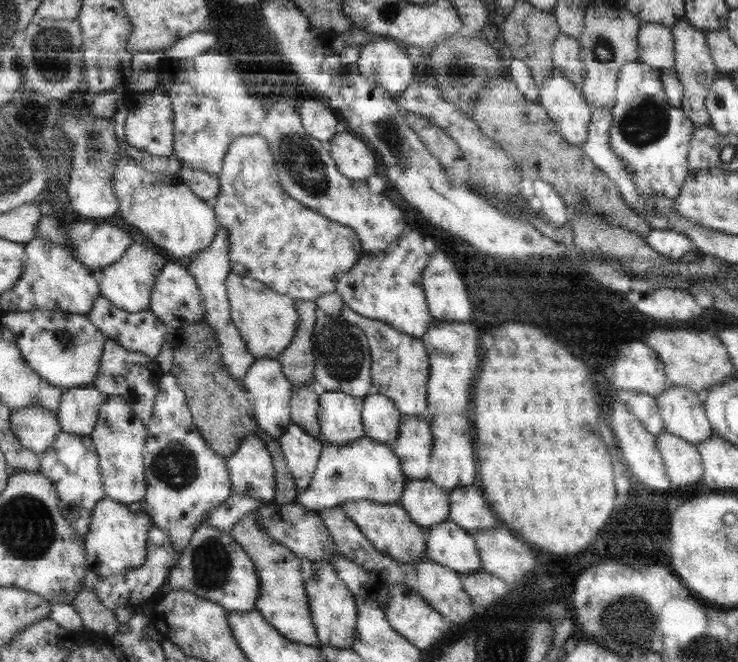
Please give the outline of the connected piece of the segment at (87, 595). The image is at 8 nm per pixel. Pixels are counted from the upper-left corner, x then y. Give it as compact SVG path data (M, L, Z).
M86 589L76 595L72 606L80 615L84 628L92 632L111 637L121 627L115 614Z

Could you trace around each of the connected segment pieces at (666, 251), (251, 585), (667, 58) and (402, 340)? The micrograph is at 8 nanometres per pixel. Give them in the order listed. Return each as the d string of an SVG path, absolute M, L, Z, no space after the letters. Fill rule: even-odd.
M652 228L646 237L647 245L662 256L677 262L683 256L695 249L694 243L682 232L672 230L658 230Z
M207 525L199 526L194 532L178 564L169 572L169 577L170 580L161 587L153 600L170 591L190 591L198 599L209 599L210 602L225 608L227 612L244 612L255 608L260 591L257 569L246 552L232 540L230 534Z
M642 22L638 31L638 61L664 70L675 66L674 38L671 27Z
M346 305L343 306L340 315L366 335L371 352L371 379L374 391L386 395L402 416L427 416L427 382L430 363L421 339L404 334L380 320L359 315Z

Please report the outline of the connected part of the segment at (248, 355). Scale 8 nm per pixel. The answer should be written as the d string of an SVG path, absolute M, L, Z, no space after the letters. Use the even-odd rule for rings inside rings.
M218 226L216 236L204 250L201 250L196 256L192 257L192 262L187 267L188 272L194 277L196 284L201 292L202 306L204 307L206 324L214 330L215 337L219 342L222 362L231 377L242 380L255 361L253 354L247 349L244 339L240 336L239 331L235 328L230 314L229 298L225 287L226 277L231 271L229 257L229 242L227 242L227 230L223 226Z

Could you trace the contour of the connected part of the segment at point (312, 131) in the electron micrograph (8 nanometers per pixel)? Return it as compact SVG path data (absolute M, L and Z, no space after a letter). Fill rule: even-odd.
M304 100L299 110L304 130L320 142L329 142L335 135L336 124L340 120L334 116L332 109L326 108L318 100Z

